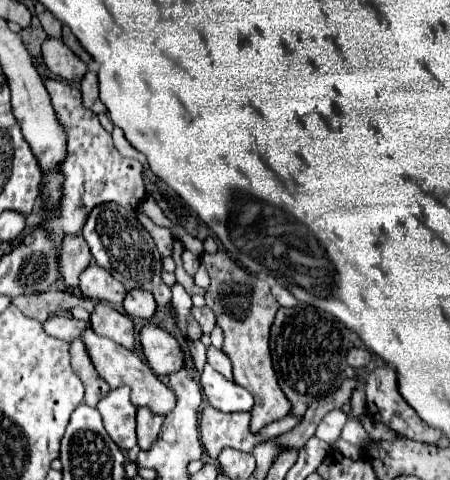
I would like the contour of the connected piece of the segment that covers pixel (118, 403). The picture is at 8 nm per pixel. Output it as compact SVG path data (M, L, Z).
M127 386L109 390L97 404L103 416L103 424L109 436L121 450L131 450L137 444L135 438L135 412L137 408L129 400Z

